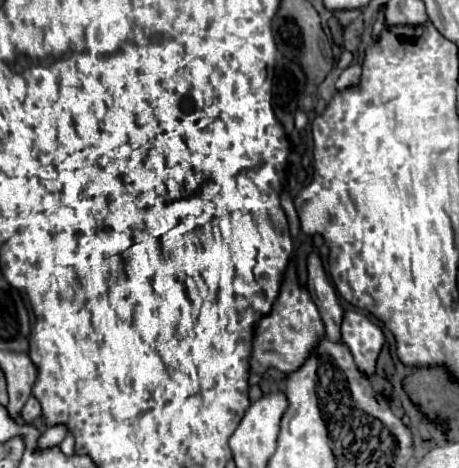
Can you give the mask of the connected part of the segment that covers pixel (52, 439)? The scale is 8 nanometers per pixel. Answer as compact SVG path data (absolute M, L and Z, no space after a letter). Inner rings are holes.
M63 423L59 425L53 425L53 427L47 427L47 431L43 431L43 447L53 447L53 445L59 445L67 435L67 427Z

